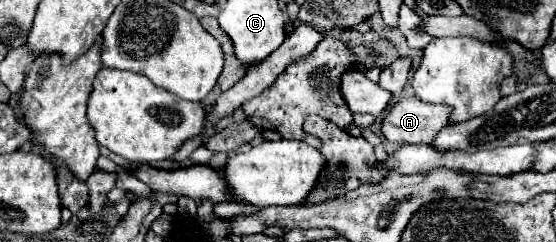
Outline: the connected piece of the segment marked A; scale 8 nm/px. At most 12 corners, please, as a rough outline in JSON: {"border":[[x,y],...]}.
{"border":[[405,97],[385,113],[393,143],[433,143],[451,109]]}

